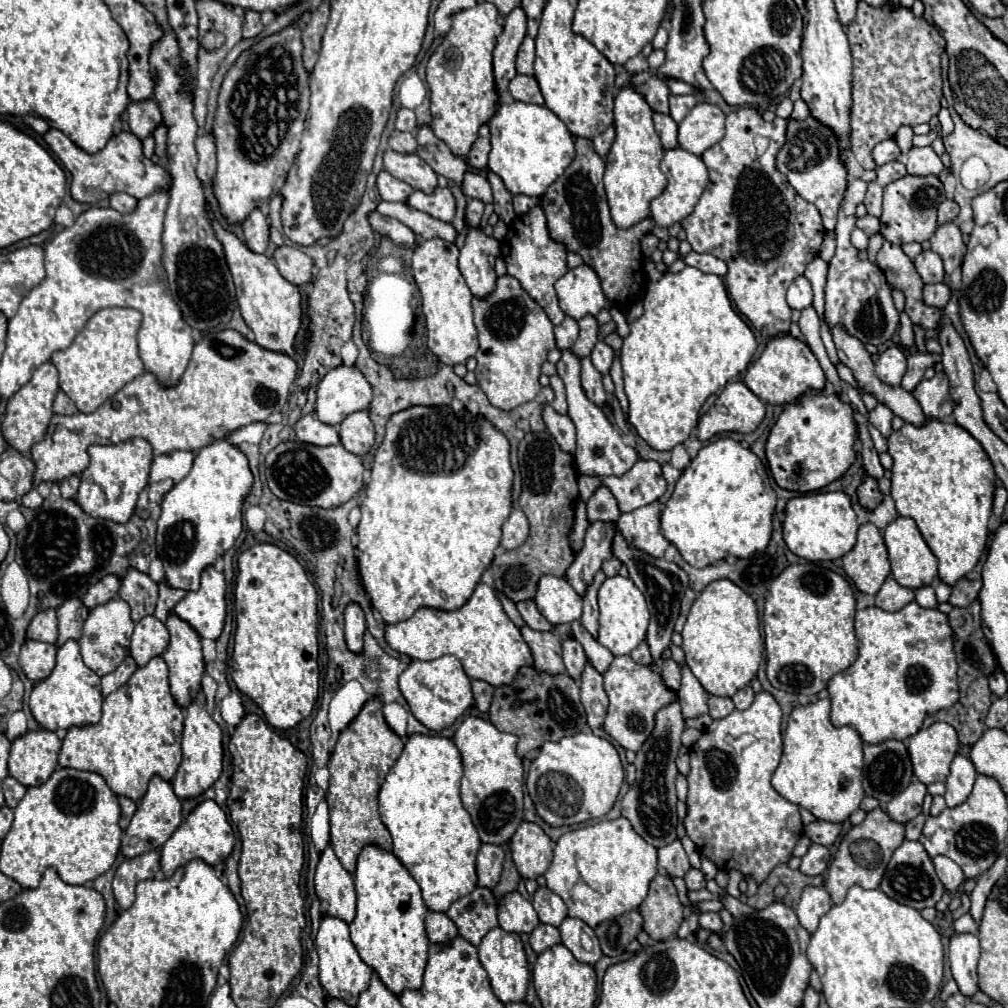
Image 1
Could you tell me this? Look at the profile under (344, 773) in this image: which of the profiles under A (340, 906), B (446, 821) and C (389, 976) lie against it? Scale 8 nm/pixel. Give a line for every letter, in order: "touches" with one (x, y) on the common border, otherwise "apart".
A: touches (340, 861)
B: touches (377, 798)
C: touches (362, 849)

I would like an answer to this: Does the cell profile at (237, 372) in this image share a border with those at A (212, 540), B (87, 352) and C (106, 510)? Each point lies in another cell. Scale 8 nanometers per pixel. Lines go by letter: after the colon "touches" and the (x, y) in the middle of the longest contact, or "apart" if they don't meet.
A: touches (210, 443)
B: touches (111, 396)
C: touches (116, 443)

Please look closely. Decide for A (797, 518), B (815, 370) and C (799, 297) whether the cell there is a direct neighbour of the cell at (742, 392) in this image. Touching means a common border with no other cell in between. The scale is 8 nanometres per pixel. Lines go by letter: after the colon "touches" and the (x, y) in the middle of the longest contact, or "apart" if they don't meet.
A: apart
B: touches (752, 391)
C: apart

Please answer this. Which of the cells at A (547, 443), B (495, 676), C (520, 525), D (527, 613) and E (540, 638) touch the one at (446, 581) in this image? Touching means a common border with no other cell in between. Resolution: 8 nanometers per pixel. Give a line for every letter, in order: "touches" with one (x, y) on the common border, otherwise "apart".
A: touches (492, 560)
B: touches (438, 608)
C: touches (501, 528)
D: apart
E: apart

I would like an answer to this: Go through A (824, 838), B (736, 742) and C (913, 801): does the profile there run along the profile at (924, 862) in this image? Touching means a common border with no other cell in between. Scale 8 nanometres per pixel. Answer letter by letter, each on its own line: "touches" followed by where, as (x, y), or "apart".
A: apart
B: apart
C: apart

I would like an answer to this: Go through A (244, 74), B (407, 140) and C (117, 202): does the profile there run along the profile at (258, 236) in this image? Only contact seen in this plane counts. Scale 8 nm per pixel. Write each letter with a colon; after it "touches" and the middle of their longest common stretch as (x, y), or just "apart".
A: touches (251, 212)
B: apart
C: apart

